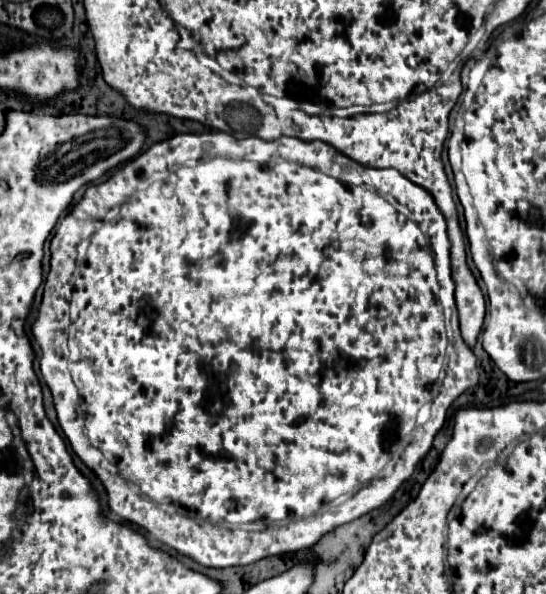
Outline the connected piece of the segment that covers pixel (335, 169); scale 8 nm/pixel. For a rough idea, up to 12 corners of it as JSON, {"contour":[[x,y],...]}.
{"contour":[[320,140],[84,186],[24,329],[103,515],[215,569],[479,381],[447,221]]}

